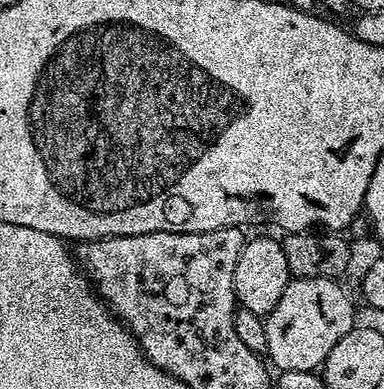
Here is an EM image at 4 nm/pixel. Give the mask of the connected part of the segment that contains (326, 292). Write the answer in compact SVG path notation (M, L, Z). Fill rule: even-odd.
M298 277L289 280L278 307L264 318L267 360L280 371L319 370L326 355L334 351L338 339L354 328L356 309L339 280L331 277Z

